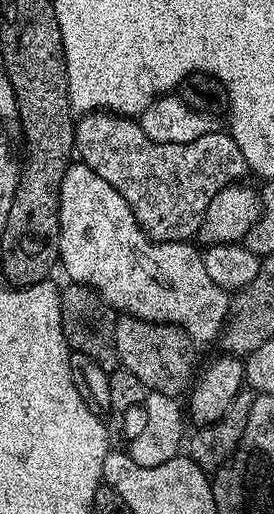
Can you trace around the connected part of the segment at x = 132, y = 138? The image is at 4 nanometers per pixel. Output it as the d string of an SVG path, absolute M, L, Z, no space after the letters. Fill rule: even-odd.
M84 113L75 120L76 146L79 158L102 181L110 181L118 193L130 205L138 225L157 243L178 243L188 241L199 232L214 193L233 181L243 180L249 170L242 149L232 140L231 134L209 133L186 144L155 143L143 132L139 122L132 117L117 117L112 113Z

